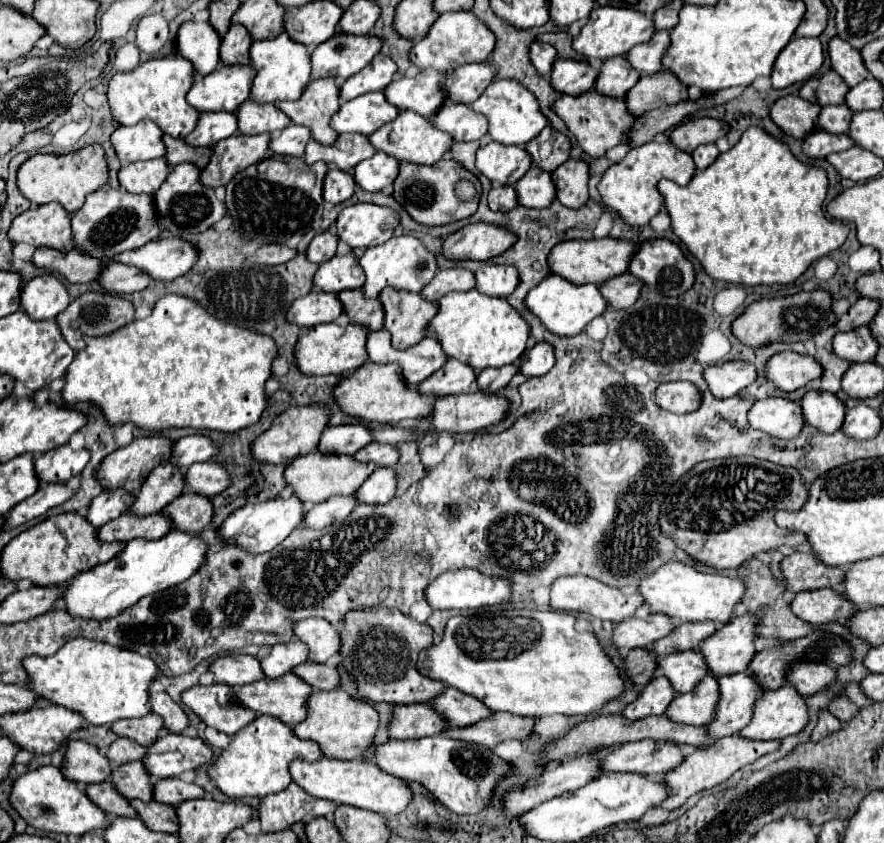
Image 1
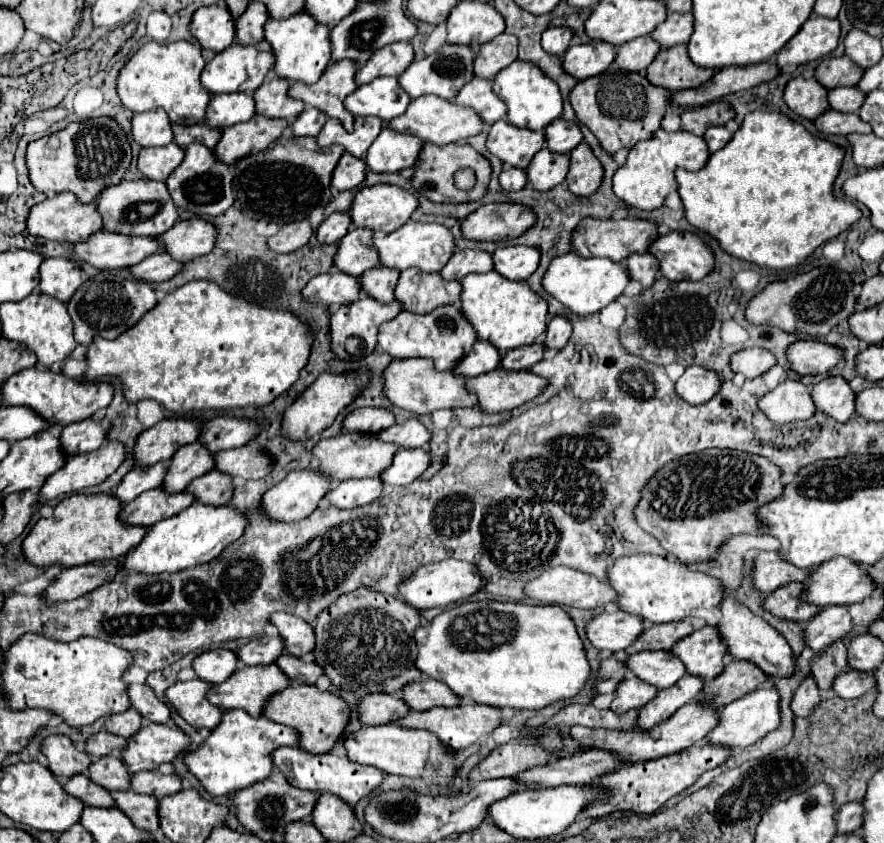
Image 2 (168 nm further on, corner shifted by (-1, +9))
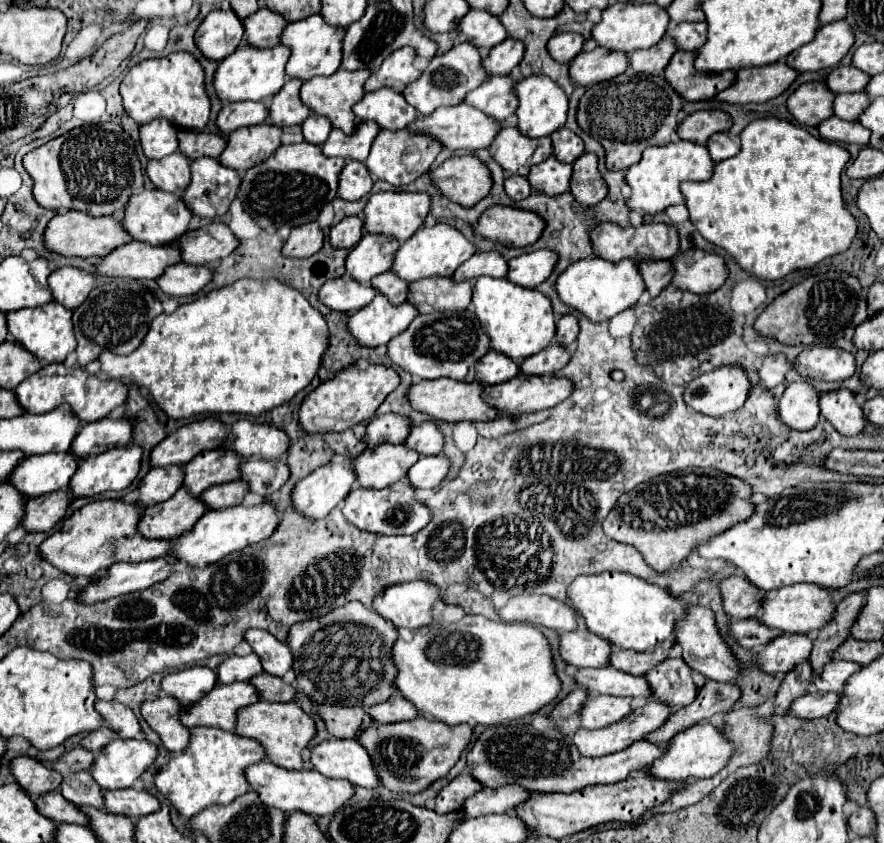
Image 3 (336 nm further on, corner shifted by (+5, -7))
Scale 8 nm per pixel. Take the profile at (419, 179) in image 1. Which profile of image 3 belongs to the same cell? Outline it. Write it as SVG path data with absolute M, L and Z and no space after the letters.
M474 154L444 160L432 172L432 180L448 200L466 208L480 202L492 188L488 166Z

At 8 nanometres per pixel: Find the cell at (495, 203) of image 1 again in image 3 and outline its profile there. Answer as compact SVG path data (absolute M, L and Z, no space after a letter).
M508 176L504 182L504 188L506 188L506 194L516 202L528 198L532 192L532 186L524 176Z

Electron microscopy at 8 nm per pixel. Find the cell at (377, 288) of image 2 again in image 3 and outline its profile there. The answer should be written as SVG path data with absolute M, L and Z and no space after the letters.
M388 270L388 272L380 274L380 276L374 276L372 286L378 292L382 292L384 296L388 296L392 300L392 304L402 304L408 298L408 282L398 278L392 270Z

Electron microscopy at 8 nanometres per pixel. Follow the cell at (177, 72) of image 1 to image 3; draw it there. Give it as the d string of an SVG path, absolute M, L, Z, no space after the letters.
M172 52L162 58L150 58L126 74L120 86L124 110L138 124L152 122L154 118L168 118L186 130L206 130L210 120L210 96L206 92L204 68L190 52Z

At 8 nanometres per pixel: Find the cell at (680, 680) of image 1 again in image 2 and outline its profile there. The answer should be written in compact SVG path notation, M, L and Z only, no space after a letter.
M652 650L652 652L632 654L626 658L626 666L638 678L658 688L670 688L686 674L686 666L670 650Z

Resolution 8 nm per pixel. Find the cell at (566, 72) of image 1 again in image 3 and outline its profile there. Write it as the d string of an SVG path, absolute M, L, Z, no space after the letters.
M594 48L592 52L580 52L570 64L570 76L576 84L588 86L600 80L614 78L628 68L628 56L624 52L612 52L606 48Z

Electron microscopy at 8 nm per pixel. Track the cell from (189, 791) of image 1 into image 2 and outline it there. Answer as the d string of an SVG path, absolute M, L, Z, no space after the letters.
M158 770L154 772L136 772L132 774L132 786L134 792L138 794L148 794L154 798L164 798L174 792L182 790L182 780L178 774L160 774Z

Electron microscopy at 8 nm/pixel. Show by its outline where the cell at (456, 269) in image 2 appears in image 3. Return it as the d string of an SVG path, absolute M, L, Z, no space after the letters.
M480 252L474 254L470 260L466 260L456 272L454 280L476 280L480 276L492 276L492 278L504 278L508 274L508 260L500 252Z

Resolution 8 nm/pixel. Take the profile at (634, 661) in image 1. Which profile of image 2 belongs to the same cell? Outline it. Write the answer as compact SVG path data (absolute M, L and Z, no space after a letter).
M612 654L610 658L602 660L600 664L600 674L598 674L598 682L596 682L596 690L598 694L606 694L606 692L614 692L618 688L618 684L624 680L626 674L626 664L616 658L616 654Z

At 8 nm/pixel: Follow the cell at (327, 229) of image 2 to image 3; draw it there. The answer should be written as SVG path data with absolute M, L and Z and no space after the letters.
M346 216L340 224L330 228L330 242L334 248L354 248L364 236L364 220L360 216Z

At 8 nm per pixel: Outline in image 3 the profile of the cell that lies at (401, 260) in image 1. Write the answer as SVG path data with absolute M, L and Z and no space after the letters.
M438 222L432 228L420 228L410 240L406 240L396 252L392 272L400 278L414 282L428 276L452 276L456 268L476 254L476 244L468 240L460 230L450 226L448 222Z

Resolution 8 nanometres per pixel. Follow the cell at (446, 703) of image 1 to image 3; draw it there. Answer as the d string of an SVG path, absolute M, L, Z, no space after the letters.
M400 694L388 698L386 702L380 702L380 704L374 704L366 710L372 720L376 722L400 722L400 720L408 720L408 718L416 718L420 716L420 712L416 712L412 708L412 704L408 704L408 700L404 700Z

